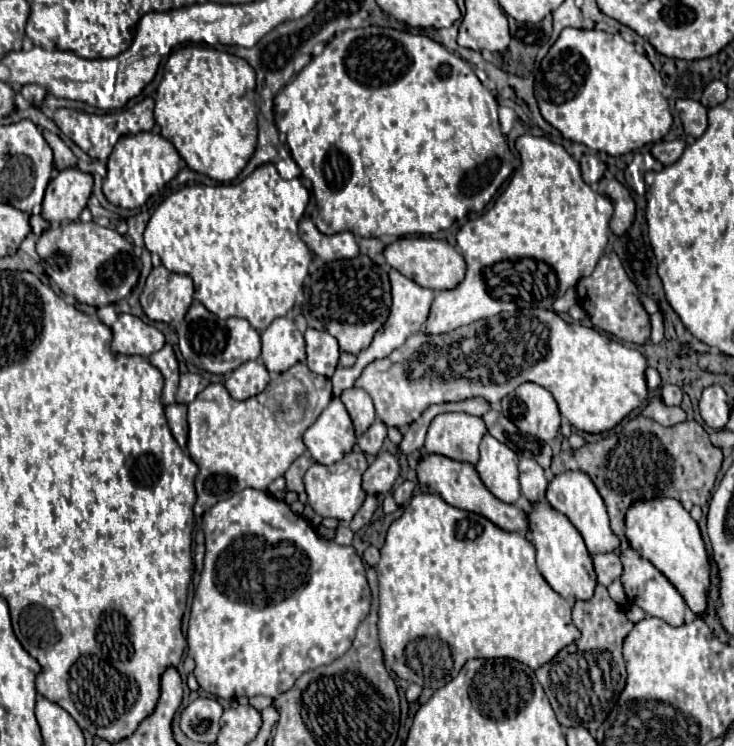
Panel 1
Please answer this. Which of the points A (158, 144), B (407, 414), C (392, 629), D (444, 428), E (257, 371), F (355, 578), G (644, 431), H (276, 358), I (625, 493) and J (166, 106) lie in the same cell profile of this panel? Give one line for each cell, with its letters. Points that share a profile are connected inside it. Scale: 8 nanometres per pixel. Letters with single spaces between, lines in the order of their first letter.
A
B
C
D
E
F
G I
H
J

